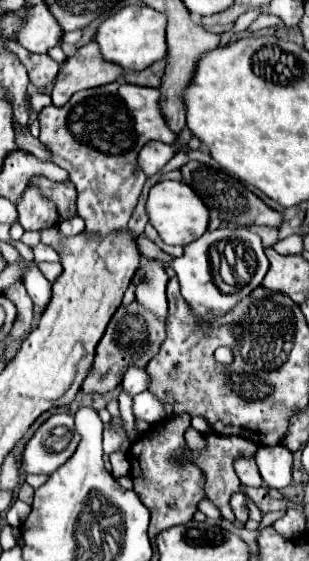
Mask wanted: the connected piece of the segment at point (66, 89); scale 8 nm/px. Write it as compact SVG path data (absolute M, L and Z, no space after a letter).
M89 42L77 50L75 56L67 58L59 70L55 88L51 92L53 104L63 106L75 92L85 88L97 88L111 84L123 76L123 70L117 64L109 64L99 48L97 42Z

